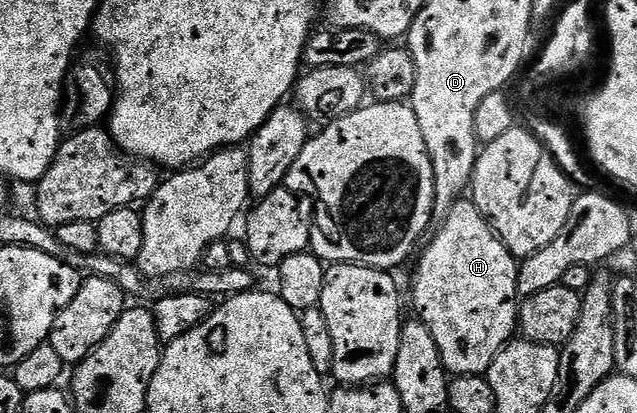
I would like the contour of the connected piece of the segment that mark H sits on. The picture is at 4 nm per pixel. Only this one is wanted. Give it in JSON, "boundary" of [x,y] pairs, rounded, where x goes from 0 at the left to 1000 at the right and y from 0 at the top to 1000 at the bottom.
{"boundary":[[[741,484],[716,489],[684,554],[686,569],[672,579],[673,598],[659,608],[661,637],[648,663],[648,731],[661,758],[658,775],[677,794],[683,843],[689,843],[689,862],[706,908],[766,908],[777,862],[802,826],[815,789],[813,627],[786,588]]]}

